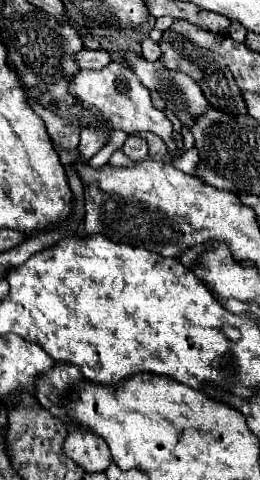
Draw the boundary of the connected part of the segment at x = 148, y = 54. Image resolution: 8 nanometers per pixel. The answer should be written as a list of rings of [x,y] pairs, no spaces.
[[[145,38],[142,42],[142,56],[150,61],[156,61],[161,56],[161,50],[157,43],[155,43],[151,38]]]

